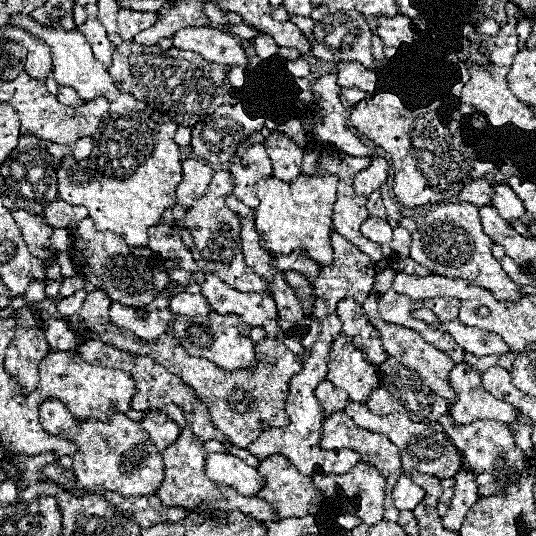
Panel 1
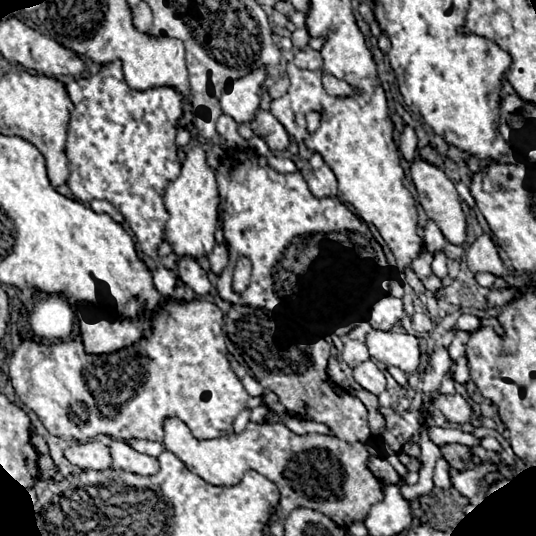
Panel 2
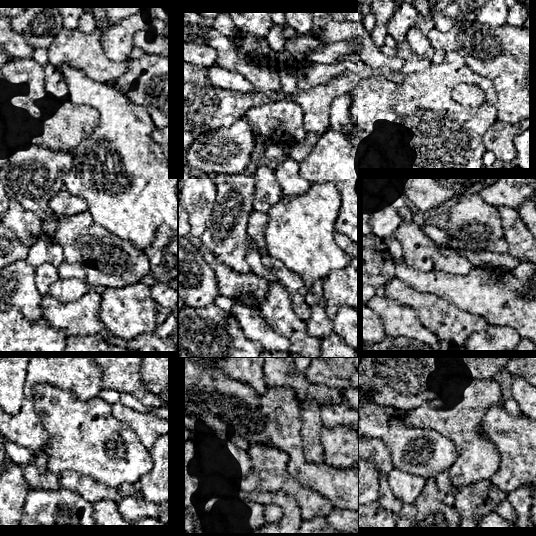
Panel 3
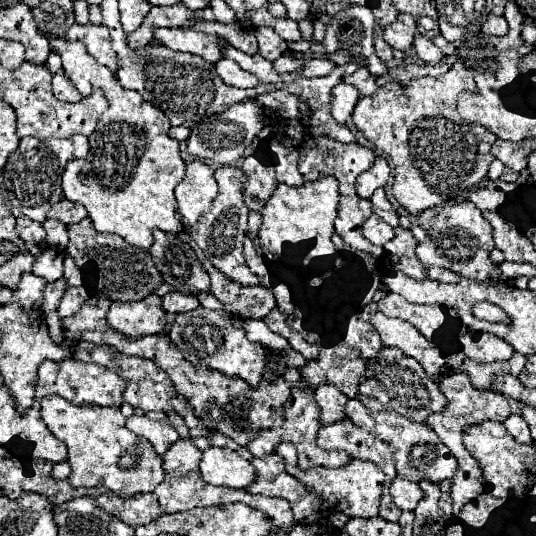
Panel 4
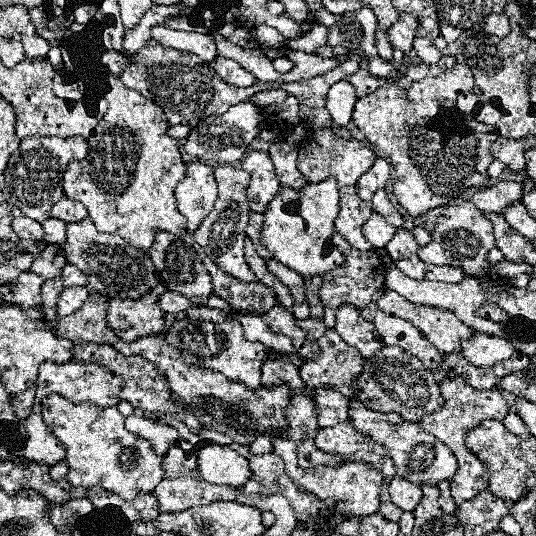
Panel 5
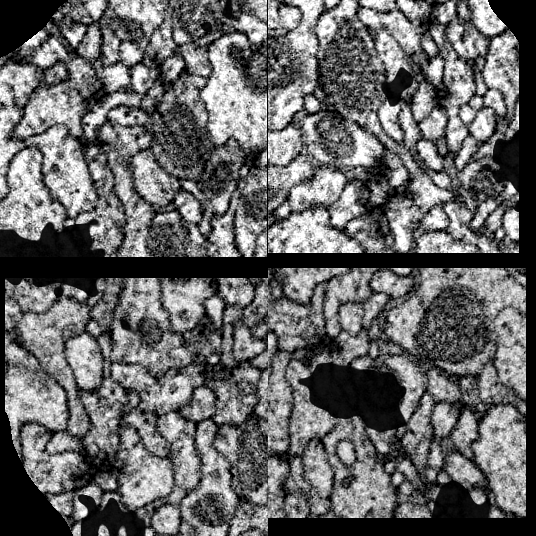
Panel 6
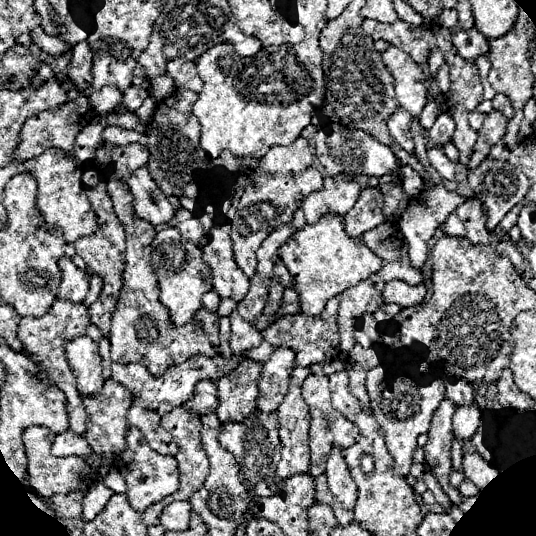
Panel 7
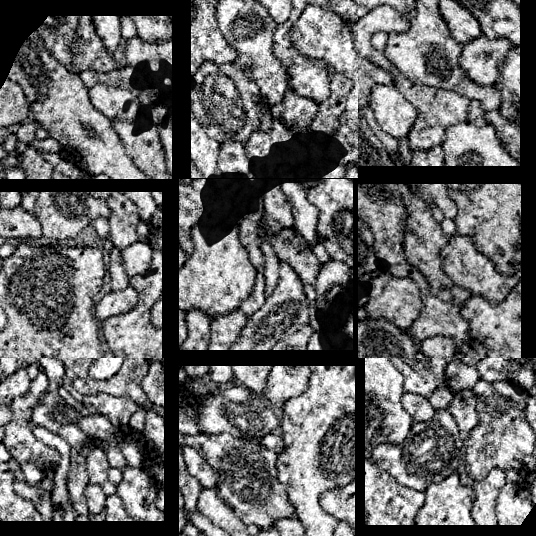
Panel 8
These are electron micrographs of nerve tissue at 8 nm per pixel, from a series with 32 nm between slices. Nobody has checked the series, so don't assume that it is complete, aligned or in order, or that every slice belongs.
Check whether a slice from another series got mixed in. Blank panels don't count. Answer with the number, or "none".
2

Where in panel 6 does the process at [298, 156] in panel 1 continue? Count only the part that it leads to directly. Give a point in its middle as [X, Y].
[355, 200]

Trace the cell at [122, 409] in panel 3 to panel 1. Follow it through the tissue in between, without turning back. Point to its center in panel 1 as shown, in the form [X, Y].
[165, 431]

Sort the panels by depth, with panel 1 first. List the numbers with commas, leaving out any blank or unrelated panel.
1, 7, 6, 4, 5, 8, 3

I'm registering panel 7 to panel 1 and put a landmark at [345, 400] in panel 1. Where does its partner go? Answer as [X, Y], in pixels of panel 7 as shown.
[212, 410]

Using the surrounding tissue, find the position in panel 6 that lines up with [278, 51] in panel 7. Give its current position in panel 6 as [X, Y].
[273, 36]

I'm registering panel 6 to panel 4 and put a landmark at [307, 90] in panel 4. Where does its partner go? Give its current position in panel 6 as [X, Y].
[419, 182]

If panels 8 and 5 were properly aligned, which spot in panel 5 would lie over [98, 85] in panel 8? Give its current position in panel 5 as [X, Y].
[509, 356]

